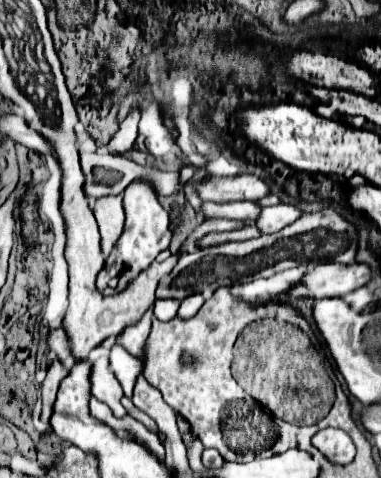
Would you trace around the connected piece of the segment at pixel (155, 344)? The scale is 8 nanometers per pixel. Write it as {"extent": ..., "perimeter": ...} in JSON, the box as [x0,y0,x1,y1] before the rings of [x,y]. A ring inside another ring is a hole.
{"extent":[142,288,256,462],"perimeter":[[[218,288],[214,296],[208,302],[204,302],[198,314],[190,320],[152,320],[152,332],[148,336],[146,348],[146,366],[142,372],[142,376],[162,392],[162,398],[178,414],[182,414],[188,420],[188,424],[200,434],[200,440],[206,448],[216,448],[224,460],[234,462],[250,462],[256,456],[254,452],[230,450],[222,434],[222,414],[228,402],[244,400],[252,404],[250,396],[244,394],[238,382],[232,378],[230,364],[236,336],[242,332],[244,326],[248,326],[254,320],[256,318],[252,314],[252,306],[238,302],[226,288]],[[186,350],[196,358],[194,366],[180,364],[180,354]]]}

